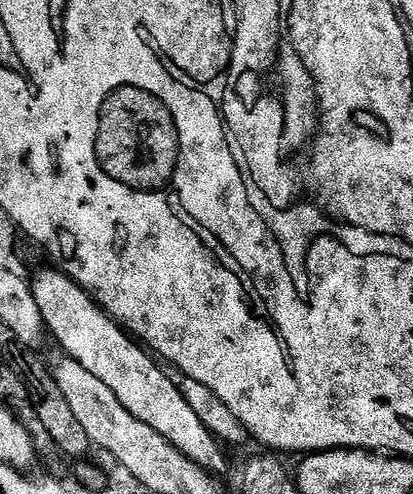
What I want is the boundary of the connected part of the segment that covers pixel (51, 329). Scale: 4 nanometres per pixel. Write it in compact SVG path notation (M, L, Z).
M53 269L42 270L32 278L32 289L45 329L49 337L51 334L66 349L63 350L65 357L88 368L96 380L104 380L104 384L112 388L116 400L120 400L136 420L144 420L148 428L156 428L156 432L160 432L160 436L164 436L164 440L172 443L181 454L188 456L188 460L200 464L200 468L215 476L222 476L226 470L227 453L223 443L208 432L204 424L200 424L196 412L188 408L184 396L180 396L176 384L172 384L169 373L165 369L162 371L163 367L86 291L81 290L61 269Z

